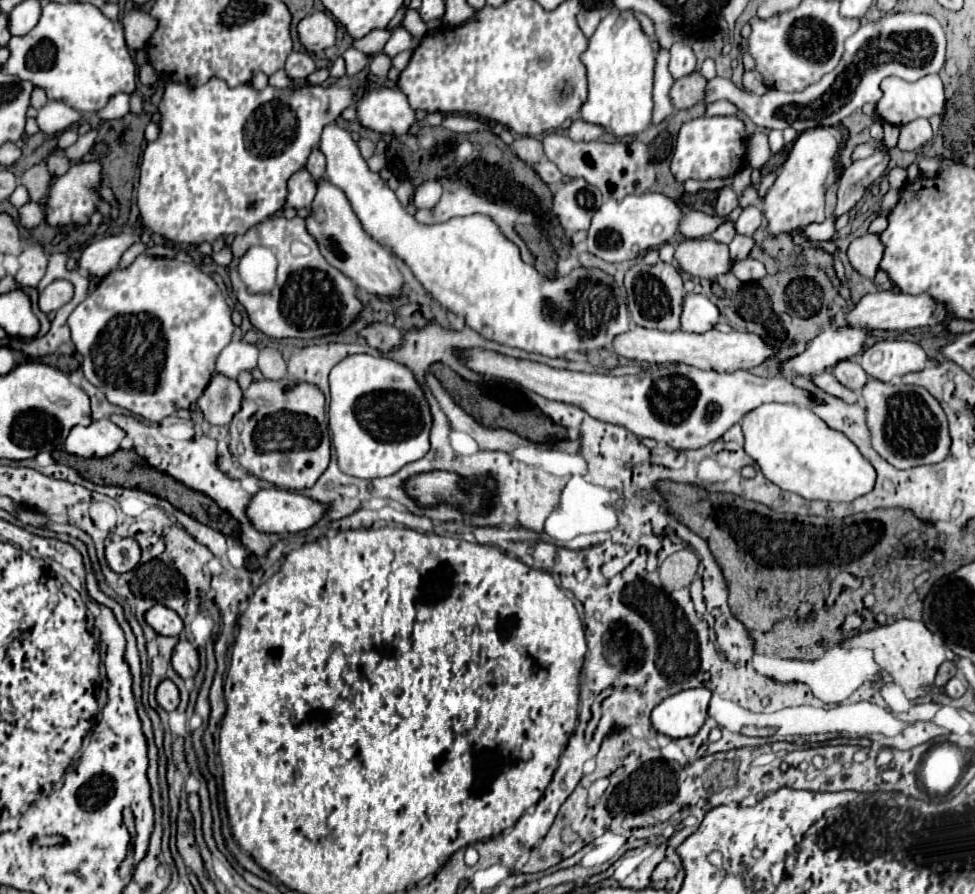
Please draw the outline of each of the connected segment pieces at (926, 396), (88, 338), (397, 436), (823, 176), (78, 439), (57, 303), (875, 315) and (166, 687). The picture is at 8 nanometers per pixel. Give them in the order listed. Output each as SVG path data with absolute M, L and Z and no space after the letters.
M868 380L864 384L862 396L866 400L866 420L872 436L872 446L894 468L904 470L920 464L936 464L948 456L948 420L930 392L908 384L886 384L880 380Z
M146 254L138 256L132 266L112 270L104 276L94 294L88 294L88 298L70 314L68 326L72 342L84 358L84 376L106 394L108 402L150 422L160 422L180 408L188 408L202 396L214 374L216 358L228 346L234 332L226 298L208 274L196 264Z
M356 354L344 358L330 372L330 410L328 410L332 444L336 448L338 466L344 474L356 478L380 478L398 472L402 466L420 460L428 450L428 434L432 416L422 388L412 372L388 358L374 358L370 354Z
M828 126L806 130L796 138L786 162L778 170L778 178L772 190L764 198L764 216L768 220L768 230L772 236L824 220L826 180L836 170L836 154L838 142L832 134L832 128Z
M108 418L94 420L90 426L72 428L66 438L66 452L80 458L104 458L120 448L126 432Z
M56 280L40 292L40 300L38 300L40 310L52 314L64 304L68 304L72 300L72 294L74 294L74 286L68 280Z
M880 290L874 294L866 294L844 318L846 326L858 326L862 330L910 330L920 326L934 326L946 318L946 310L942 304L934 304L930 296L910 296L910 294L894 294L888 290Z
M164 680L158 690L156 690L156 702L166 710L166 712L172 712L178 708L180 704L180 694L178 694L178 688L172 680Z

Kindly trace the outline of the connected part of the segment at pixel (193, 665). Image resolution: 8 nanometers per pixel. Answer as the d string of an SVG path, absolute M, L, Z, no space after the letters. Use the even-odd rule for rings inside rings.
M180 640L178 648L174 652L174 660L172 660L174 670L186 680L186 678L194 678L194 674L200 668L200 658L198 658L198 650L188 642L188 640Z

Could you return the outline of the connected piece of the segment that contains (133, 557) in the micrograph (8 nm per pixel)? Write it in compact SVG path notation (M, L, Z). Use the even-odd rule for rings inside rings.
M134 538L112 540L106 546L106 560L114 572L130 572L140 560L140 546Z

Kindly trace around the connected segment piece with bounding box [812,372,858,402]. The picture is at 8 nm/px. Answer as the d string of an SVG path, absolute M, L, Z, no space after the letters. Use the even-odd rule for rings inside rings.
M822 372L820 376L814 376L812 380L814 380L814 384L816 384L818 388L822 388L822 390L828 392L828 394L834 394L834 396L846 400L846 402L858 402L856 392L848 390L846 386L842 386L842 384L834 378L832 372Z

